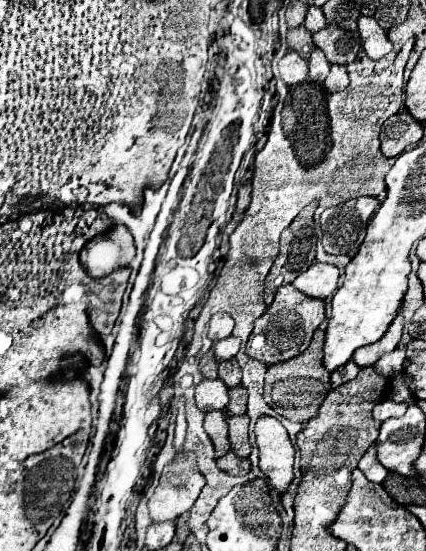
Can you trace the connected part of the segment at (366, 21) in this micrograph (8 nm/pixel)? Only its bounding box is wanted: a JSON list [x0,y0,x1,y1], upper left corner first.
[359,16,393,60]

